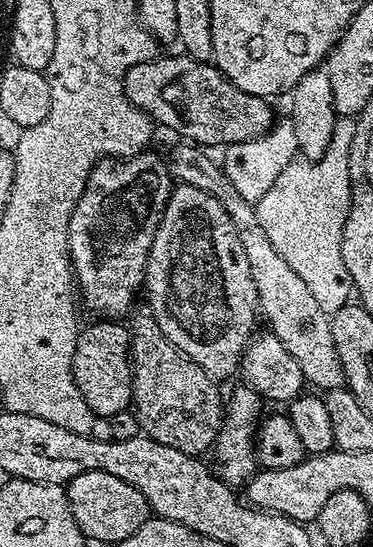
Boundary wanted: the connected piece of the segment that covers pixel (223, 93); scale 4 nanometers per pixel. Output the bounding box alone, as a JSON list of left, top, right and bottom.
[125,53,275,149]

